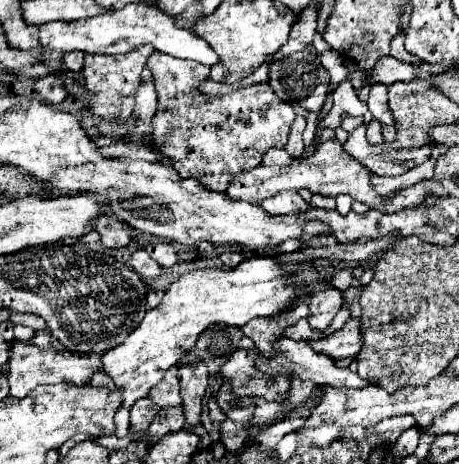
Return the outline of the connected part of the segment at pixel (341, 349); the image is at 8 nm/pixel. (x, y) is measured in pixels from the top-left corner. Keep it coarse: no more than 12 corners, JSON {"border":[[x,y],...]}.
{"border":[[361,320],[307,344],[331,358],[355,358],[361,350]]}

